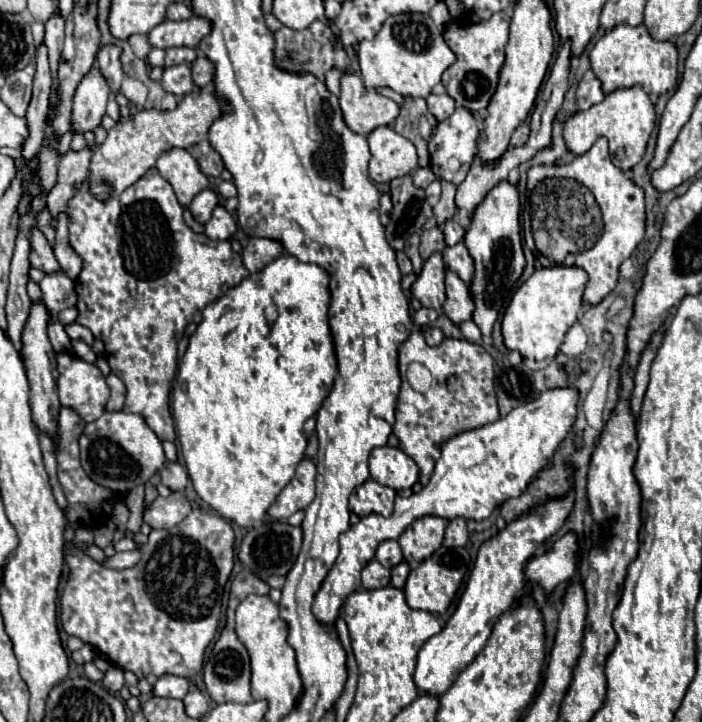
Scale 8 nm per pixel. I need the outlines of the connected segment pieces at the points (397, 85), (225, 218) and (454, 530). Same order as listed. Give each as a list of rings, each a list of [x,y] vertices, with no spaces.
[[[402,13],[402,15],[394,15],[390,17],[380,33],[370,39],[370,41],[362,41],[360,49],[358,49],[358,61],[360,61],[360,71],[362,71],[362,81],[368,89],[376,89],[376,87],[390,87],[396,93],[404,95],[404,97],[428,97],[434,89],[434,85],[440,83],[442,73],[456,61],[456,55],[452,53],[452,49],[444,43],[442,39],[442,31],[434,25],[434,21],[428,15],[422,13]]]
[[[216,207],[210,221],[204,225],[204,233],[212,239],[212,241],[226,241],[236,233],[236,221],[234,217],[224,209],[224,207]]]
[[[462,517],[450,519],[444,535],[444,547],[464,547],[468,541],[468,531],[466,531],[466,521]]]

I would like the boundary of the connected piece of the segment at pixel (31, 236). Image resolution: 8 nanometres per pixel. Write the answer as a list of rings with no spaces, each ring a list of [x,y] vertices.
[[[34,225],[28,231],[28,241],[32,241],[32,253],[30,253],[30,265],[36,269],[42,269],[46,273],[54,273],[60,269],[52,247],[48,245],[46,237],[42,235],[42,231]]]

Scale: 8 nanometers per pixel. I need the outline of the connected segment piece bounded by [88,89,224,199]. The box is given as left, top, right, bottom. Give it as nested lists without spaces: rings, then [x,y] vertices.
[[[194,89],[192,93],[182,97],[182,101],[174,111],[144,109],[130,119],[118,121],[116,127],[108,131],[108,137],[92,157],[90,173],[88,173],[88,181],[92,183],[90,191],[98,199],[108,199],[110,195],[122,193],[126,187],[136,183],[150,167],[156,165],[160,153],[172,149],[174,145],[186,149],[198,161],[200,169],[208,177],[220,177],[220,173],[224,171],[224,163],[208,141],[208,129],[212,121],[220,117],[222,109],[224,109],[224,101],[216,97],[214,89]]]

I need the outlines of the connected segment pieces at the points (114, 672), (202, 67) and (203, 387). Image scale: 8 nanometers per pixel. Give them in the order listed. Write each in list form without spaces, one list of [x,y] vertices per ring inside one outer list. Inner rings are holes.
[[[110,667],[110,669],[104,673],[102,685],[104,685],[106,689],[118,693],[118,691],[124,687],[124,675],[122,675],[122,669],[120,669],[120,667]]]
[[[198,53],[198,59],[192,63],[192,79],[198,87],[208,87],[212,83],[214,77],[214,69],[212,69],[212,61],[208,61],[208,57],[204,57],[204,53]]]
[[[282,253],[280,257],[270,261],[264,269],[256,271],[254,275],[248,275],[236,287],[228,289],[228,293],[224,293],[220,299],[208,303],[206,309],[202,311],[202,321],[196,333],[188,341],[188,349],[172,381],[172,411],[174,411],[172,415],[174,415],[177,439],[182,447],[186,470],[198,497],[206,501],[212,509],[216,509],[222,517],[236,521],[240,527],[250,527],[252,523],[260,521],[266,515],[266,509],[274,503],[278,493],[294,477],[296,465],[304,459],[308,437],[316,431],[316,409],[320,409],[320,405],[324,403],[324,397],[328,397],[332,389],[332,381],[336,379],[336,351],[332,345],[332,331],[328,325],[328,309],[330,309],[328,271],[320,269],[320,265],[314,265],[314,263],[300,263],[296,261],[296,257]],[[270,303],[278,305],[278,319],[272,325],[264,317],[264,307]]]

